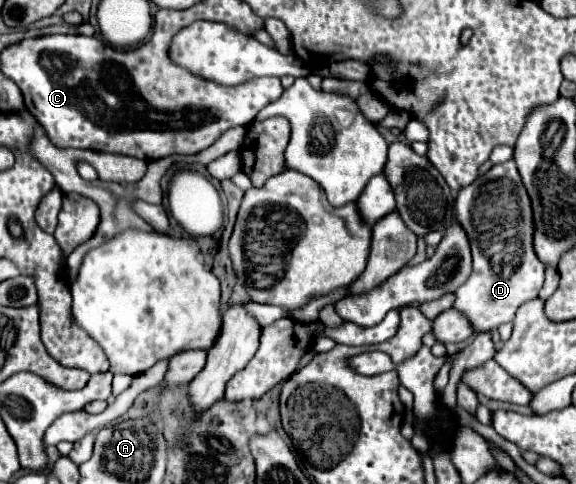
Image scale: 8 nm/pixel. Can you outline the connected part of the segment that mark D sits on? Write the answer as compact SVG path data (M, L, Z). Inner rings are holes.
M509 160L497 164L489 172L479 176L473 184L465 186L465 190L461 190L455 200L455 220L461 222L461 226L465 226L465 234L469 234L473 268L469 280L457 288L455 292L457 298L453 306L469 316L475 332L495 330L499 324L511 322L515 310L539 294L547 268L533 250L533 210L515 162Z

